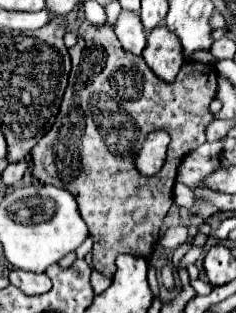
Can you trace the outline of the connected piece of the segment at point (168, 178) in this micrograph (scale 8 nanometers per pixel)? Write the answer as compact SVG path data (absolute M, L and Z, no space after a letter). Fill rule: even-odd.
M87 20L79 26L77 44L69 50L73 70L69 74L69 86L65 90L61 110L53 128L39 140L31 152L33 178L43 184L61 186L69 190L81 210L81 216L93 236L93 268L103 276L111 278L115 274L115 258L119 254L149 256L159 240L159 230L163 218L171 208L171 194L177 180L177 168L181 160L205 142L205 128L213 120L209 104L217 94L217 70L211 64L201 64L189 60L175 82L167 84L159 80L141 56L123 50L117 40L113 26L91 26ZM153 130L165 130L171 136L169 156L165 166L155 176L143 176L133 166L135 140L145 138Z

